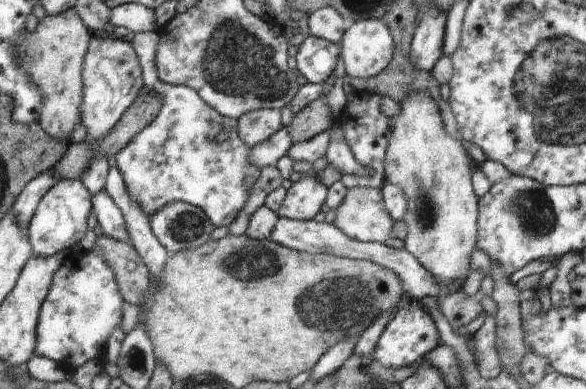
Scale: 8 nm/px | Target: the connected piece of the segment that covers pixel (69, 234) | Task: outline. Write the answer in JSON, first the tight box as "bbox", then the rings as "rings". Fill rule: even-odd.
{"bbox":[29,179,93,256],"rings":[[[79,179],[60,180],[54,184],[44,199],[37,205],[29,221],[29,240],[34,249],[33,256],[51,256],[58,252],[68,250],[74,243],[79,243],[86,231],[86,219],[92,211],[93,203],[90,203],[90,193],[84,189],[85,184]]]}

